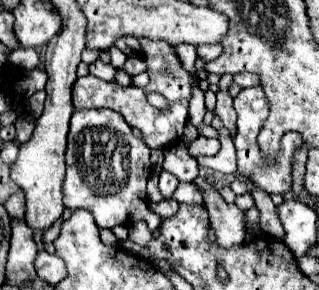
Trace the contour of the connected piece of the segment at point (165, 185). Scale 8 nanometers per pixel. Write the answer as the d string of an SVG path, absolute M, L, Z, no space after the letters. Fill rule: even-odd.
M164 170L164 172L160 174L160 192L162 192L162 196L164 196L164 198L170 198L172 192L176 190L176 186L178 186L178 178Z

